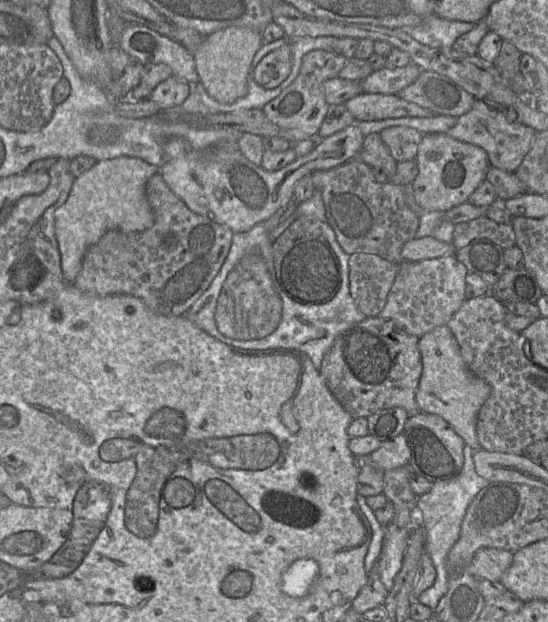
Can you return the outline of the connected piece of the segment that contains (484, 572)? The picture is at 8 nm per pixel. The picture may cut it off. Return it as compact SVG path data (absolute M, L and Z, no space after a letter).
M479 549L470 565L468 572L477 579L487 579L490 581L500 581L503 573L511 566L513 552L496 549Z

